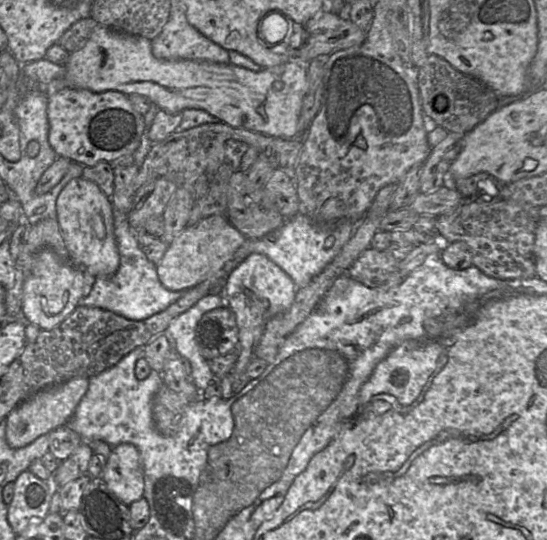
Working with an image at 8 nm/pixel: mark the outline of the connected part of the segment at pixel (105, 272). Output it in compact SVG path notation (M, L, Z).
M83 177L70 180L56 201L56 219L72 261L96 277L112 276L119 267L113 214L111 199L97 184Z

